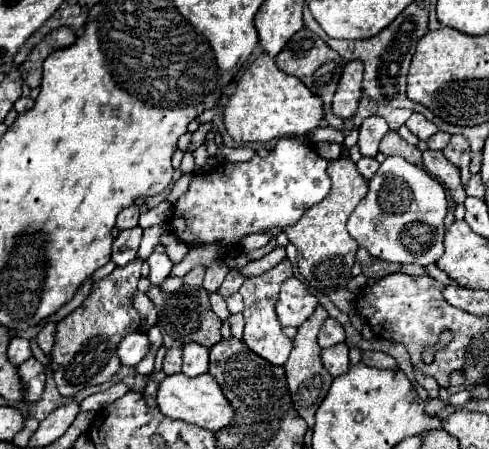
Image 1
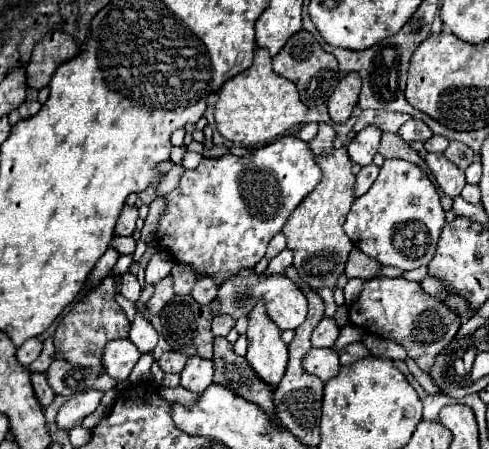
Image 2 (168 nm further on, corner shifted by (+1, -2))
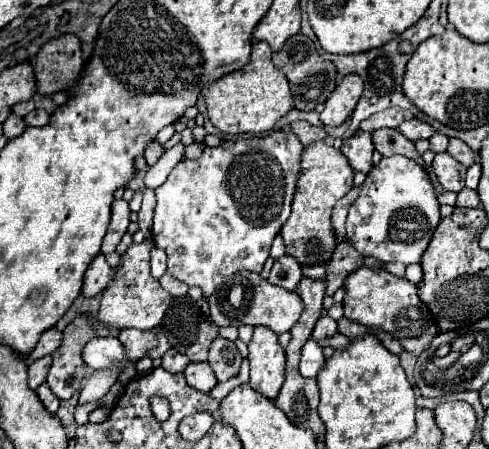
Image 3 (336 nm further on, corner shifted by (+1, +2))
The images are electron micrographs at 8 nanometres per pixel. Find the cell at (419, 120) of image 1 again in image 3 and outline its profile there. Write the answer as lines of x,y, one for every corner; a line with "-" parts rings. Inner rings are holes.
417,118
405,120
405,122
399,126
399,132
401,132
405,138
409,138
411,142
417,142
417,140
421,140
421,138
429,140
429,138
435,134
435,130
433,130
427,122
421,122
421,120
417,120

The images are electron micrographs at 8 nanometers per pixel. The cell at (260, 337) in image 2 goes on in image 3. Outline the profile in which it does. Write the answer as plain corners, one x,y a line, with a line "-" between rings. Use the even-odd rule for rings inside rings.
257,326
249,342
251,388
265,398
275,400
285,380
285,350
277,342
277,334

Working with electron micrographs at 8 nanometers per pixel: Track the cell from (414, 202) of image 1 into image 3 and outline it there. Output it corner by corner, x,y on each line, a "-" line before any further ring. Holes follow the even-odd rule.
391,156
381,158
367,174
357,200
349,208
345,226
347,240
363,256
373,256
381,262
417,264
439,220
439,202
429,174
411,158

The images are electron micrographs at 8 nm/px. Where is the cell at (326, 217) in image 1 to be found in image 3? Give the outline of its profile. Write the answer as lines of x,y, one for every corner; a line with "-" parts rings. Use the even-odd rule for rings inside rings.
311,142
303,148
301,172
293,198
293,210
289,220
281,228
285,242
285,254
293,256
303,266
327,264
335,250
335,236
331,228
331,210
353,188
353,170
347,164
341,150
335,150
331,142

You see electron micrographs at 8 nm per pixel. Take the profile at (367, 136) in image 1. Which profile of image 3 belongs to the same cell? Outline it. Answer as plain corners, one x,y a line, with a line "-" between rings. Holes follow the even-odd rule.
357,132
351,138
343,140
341,152
347,158
349,166
353,168
353,172
365,172
367,174
373,168
373,162
371,162
373,142
371,142
369,132

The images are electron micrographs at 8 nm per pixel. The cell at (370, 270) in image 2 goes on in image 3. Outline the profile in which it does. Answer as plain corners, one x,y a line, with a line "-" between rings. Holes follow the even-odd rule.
347,240
341,242
335,248
331,262
327,264
327,294
333,296
343,286
343,280
361,266
363,266
363,256
355,248
351,248

